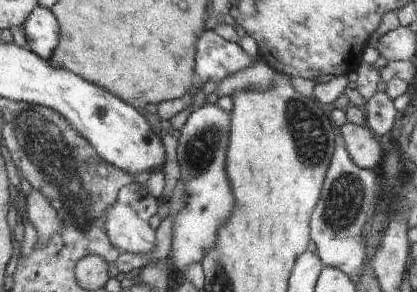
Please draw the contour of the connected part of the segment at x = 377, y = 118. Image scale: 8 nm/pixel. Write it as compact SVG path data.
M377 91L364 105L366 125L375 137L386 135L398 117L393 99L386 93Z

